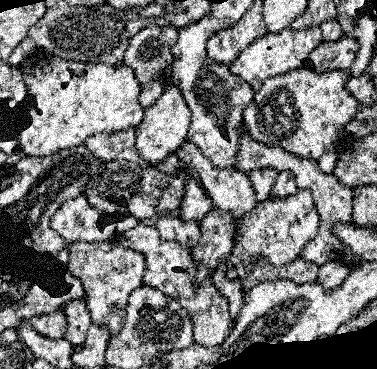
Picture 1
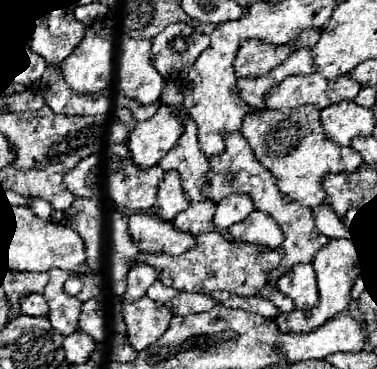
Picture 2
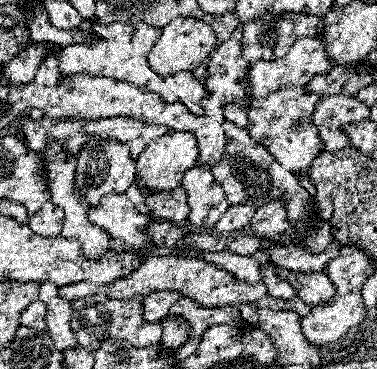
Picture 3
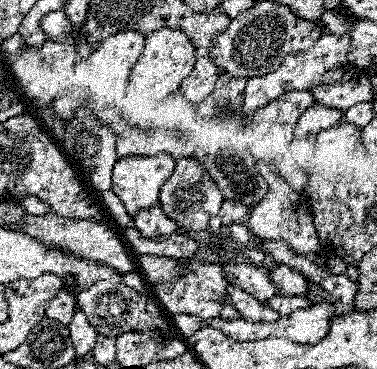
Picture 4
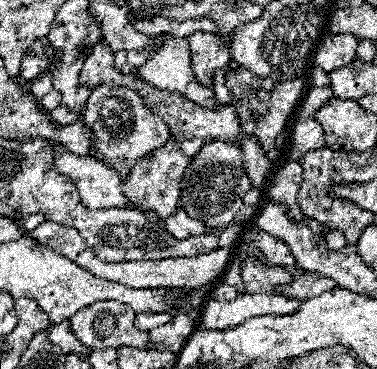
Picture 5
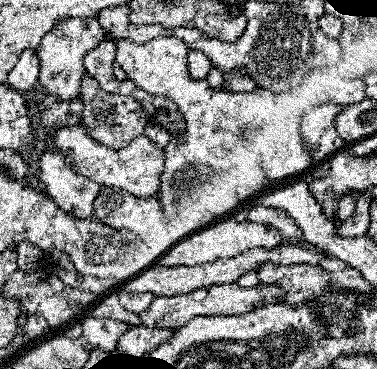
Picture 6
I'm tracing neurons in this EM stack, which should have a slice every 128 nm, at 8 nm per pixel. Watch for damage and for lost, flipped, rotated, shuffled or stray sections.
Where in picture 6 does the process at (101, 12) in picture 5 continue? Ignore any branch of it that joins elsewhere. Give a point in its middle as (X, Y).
(205, 166)

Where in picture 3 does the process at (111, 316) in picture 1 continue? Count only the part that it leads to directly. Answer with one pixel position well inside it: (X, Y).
(61, 168)

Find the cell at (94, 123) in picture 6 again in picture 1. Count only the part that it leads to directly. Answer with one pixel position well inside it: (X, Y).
(76, 220)

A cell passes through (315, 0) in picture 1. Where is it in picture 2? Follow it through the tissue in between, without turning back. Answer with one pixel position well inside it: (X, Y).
(367, 74)

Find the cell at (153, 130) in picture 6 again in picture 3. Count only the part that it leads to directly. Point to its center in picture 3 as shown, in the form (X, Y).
(162, 164)

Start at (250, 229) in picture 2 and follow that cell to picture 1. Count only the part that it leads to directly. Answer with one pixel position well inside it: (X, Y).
(286, 187)

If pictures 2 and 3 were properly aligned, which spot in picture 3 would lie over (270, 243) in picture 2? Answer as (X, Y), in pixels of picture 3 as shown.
(295, 249)

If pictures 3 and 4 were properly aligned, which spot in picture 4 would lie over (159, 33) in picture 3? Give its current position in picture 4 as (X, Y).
(146, 47)

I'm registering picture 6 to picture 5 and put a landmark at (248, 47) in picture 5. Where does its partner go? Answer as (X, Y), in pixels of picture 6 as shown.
(235, 60)

